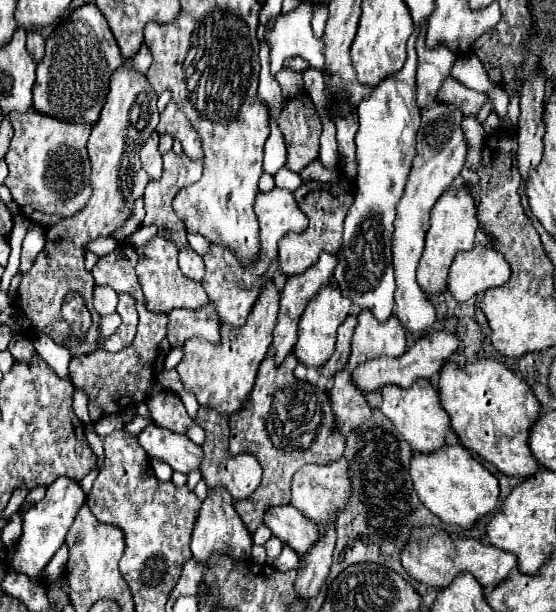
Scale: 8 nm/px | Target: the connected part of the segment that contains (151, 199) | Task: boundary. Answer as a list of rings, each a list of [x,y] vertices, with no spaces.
[[[167,152],[163,154],[163,176],[159,180],[151,180],[145,188],[145,220],[143,220],[143,226],[151,226],[155,224],[159,228],[157,234],[163,234],[167,240],[171,240],[179,250],[183,248],[189,248],[189,242],[187,242],[187,232],[185,232],[185,224],[177,218],[175,210],[171,208],[171,200],[175,198],[175,194],[185,188],[187,184],[193,184],[197,182],[201,176],[201,168],[197,164],[197,168],[193,170],[193,160],[187,158],[185,154],[177,156],[175,152]]]

